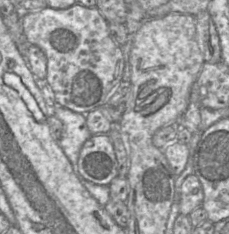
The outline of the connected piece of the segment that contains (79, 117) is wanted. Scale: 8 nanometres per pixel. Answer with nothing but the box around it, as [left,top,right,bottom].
[53,106,92,173]

